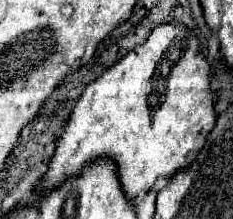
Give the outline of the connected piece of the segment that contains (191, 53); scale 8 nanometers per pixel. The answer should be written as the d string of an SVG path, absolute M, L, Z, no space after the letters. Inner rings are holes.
M176 21L156 25L142 45L124 55L86 87L70 115L64 133L58 137L50 169L40 181L40 193L46 193L68 177L78 175L80 169L96 157L110 157L116 161L120 183L128 199L136 199L142 191L152 189L158 177L168 179L178 169L188 167L194 161L196 153L202 149L206 135L216 123L216 93L210 89L210 79L212 67L202 55L192 29L186 27L184 31L184 25Z

